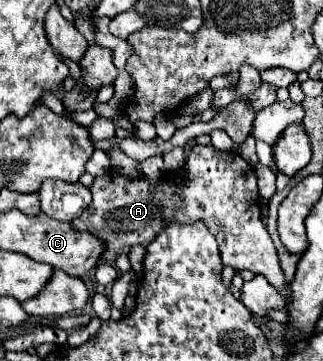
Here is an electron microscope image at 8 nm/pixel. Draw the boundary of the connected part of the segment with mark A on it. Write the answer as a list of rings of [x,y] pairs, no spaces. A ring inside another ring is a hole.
[[[197,145],[189,153],[187,169],[189,173],[181,185],[177,185],[173,179],[161,179],[153,187],[145,177],[131,181],[117,169],[111,169],[109,173],[95,177],[95,183],[89,187],[93,201],[79,219],[71,221],[71,227],[93,233],[97,239],[101,239],[105,245],[101,259],[113,263],[121,253],[127,253],[131,245],[149,245],[149,241],[163,231],[161,219],[165,217],[185,223],[203,221],[217,239],[223,265],[231,265],[239,271],[249,269],[255,275],[263,275],[281,295],[287,293],[289,283],[285,283],[273,241],[261,223],[257,177],[251,165],[239,153]]]

